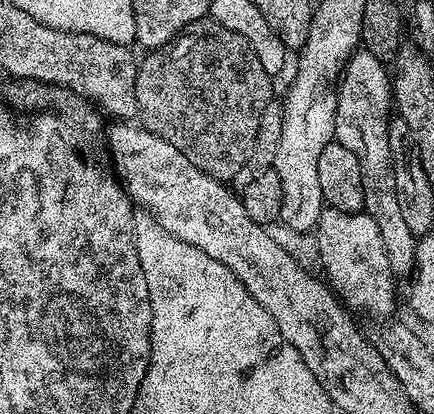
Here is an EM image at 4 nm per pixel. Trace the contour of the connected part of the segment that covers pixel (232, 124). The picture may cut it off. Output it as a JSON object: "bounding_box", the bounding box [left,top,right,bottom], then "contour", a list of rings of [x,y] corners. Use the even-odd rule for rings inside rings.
{"bounding_box":[136,19,274,182],"contour":[[[211,19],[196,21],[188,26],[175,41],[161,49],[153,49],[143,54],[136,67],[136,111],[143,128],[149,129],[158,139],[178,147],[198,171],[210,175],[216,181],[235,182],[240,168],[252,154],[254,139],[258,135],[258,119],[266,103],[274,100],[273,78],[258,63],[258,55],[234,31],[226,31],[222,23]]]}

